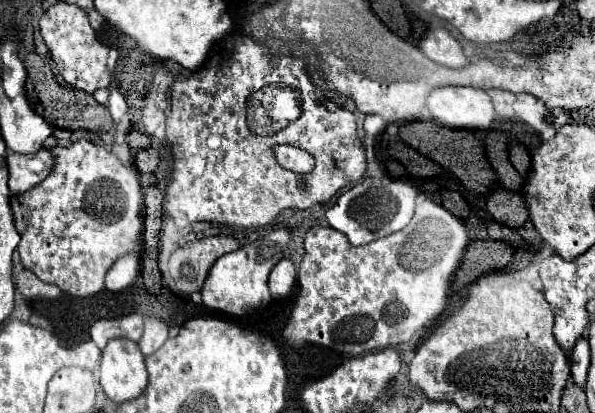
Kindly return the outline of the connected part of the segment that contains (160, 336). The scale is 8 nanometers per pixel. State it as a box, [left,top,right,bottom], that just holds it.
[139,317,169,355]

